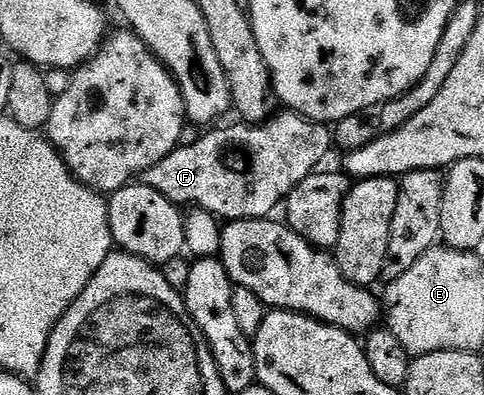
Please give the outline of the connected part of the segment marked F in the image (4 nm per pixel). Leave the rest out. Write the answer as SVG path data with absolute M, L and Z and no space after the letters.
M278 112L257 124L237 125L226 126L223 130L210 128L203 133L207 133L203 138L179 144L171 154L164 156L164 160L152 164L152 168L140 175L141 185L160 192L160 196L179 208L197 208L214 215L218 220L240 222L244 218L269 219L273 215L270 213L285 198L287 201L298 185L321 167L318 165L325 160L326 153L332 150L332 130L329 125L311 122L293 112Z

